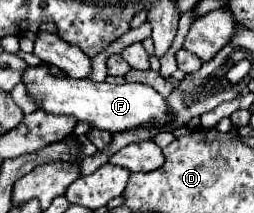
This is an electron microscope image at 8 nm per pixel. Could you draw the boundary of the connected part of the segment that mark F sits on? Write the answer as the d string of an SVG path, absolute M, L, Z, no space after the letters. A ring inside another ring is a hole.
M40 63L22 71L22 83L28 95L36 101L38 109L50 115L72 115L78 121L86 121L98 129L120 133L136 127L160 127L170 121L164 99L146 83L98 83L92 79L74 79L70 75L54 75L52 65Z

